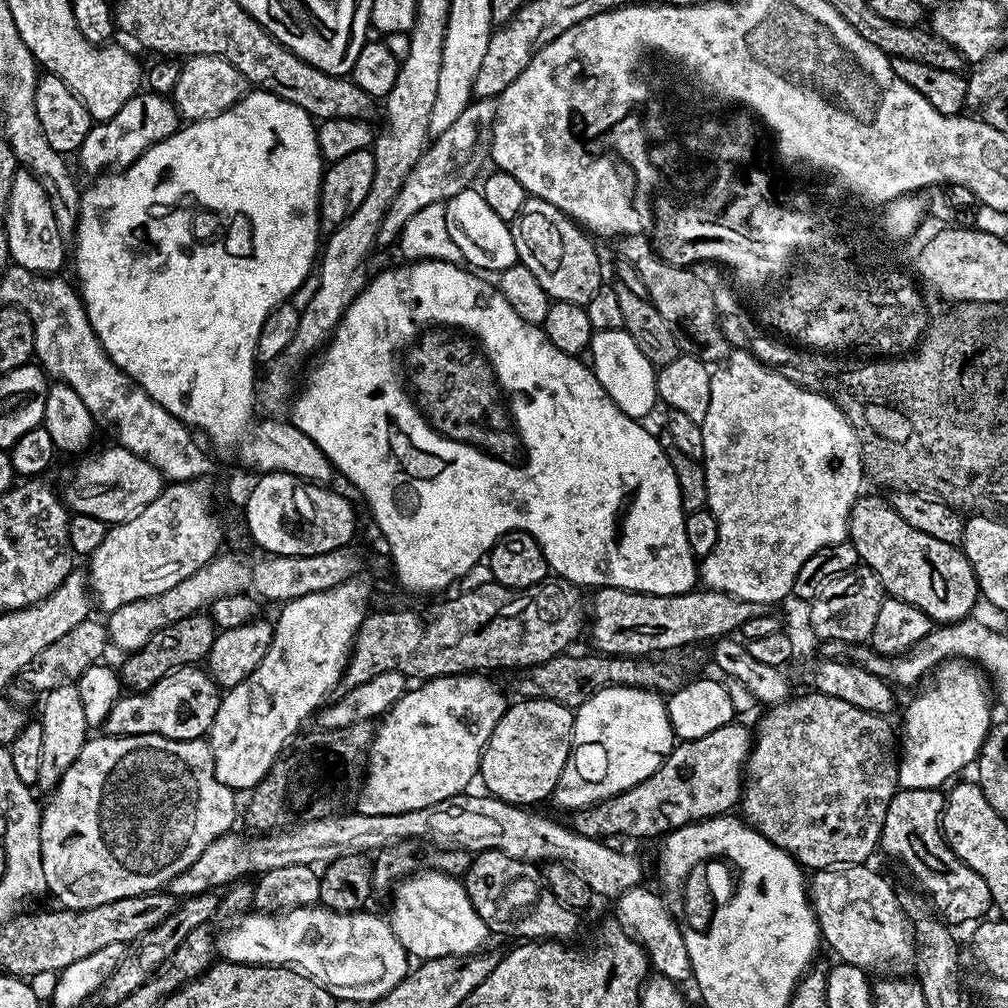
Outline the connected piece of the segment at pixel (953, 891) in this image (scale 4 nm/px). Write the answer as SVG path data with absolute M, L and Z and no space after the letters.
M900 788L892 797L880 831L879 851L901 860L920 883L919 891L949 925L979 922L993 911L990 886L953 852L941 850L936 856L938 825L945 793L935 788Z

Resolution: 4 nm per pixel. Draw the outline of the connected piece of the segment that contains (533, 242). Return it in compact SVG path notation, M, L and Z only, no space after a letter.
M530 198L510 227L517 261L538 278L549 298L583 305L594 298L602 283L600 256L592 245L593 237L572 217L550 202Z

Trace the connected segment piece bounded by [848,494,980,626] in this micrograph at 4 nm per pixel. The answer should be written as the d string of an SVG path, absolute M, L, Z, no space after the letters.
M861 495L852 508L848 519L848 539L858 550L863 567L874 570L882 582L885 593L891 599L910 602L910 606L918 606L922 614L926 614L937 625L957 624L960 620L971 617L972 607L980 596L980 587L976 585L976 575L957 545L938 542L938 538L930 538L930 534L922 534L922 530L914 530L906 518L899 516L887 499L880 496Z

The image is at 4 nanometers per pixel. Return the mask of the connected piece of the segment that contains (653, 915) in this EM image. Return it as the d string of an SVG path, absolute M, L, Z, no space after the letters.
M647 886L631 888L618 897L615 897L615 923L627 930L632 939L639 942L648 955L648 963L659 975L677 982L684 982L692 976L690 954L686 954L686 942L680 933L680 925L672 917L672 912L664 903L663 895L659 891L651 892Z

